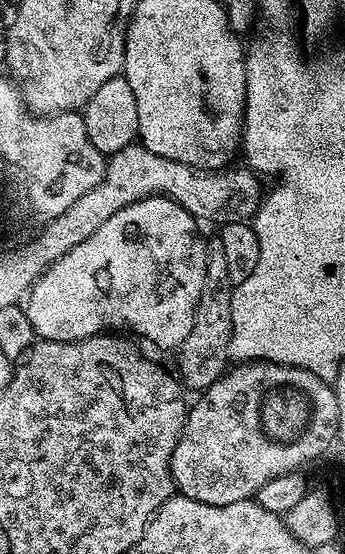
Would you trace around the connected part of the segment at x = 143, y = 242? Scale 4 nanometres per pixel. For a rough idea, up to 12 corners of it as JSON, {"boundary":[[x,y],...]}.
{"boundary":[[142,198],[25,299],[36,339],[193,329],[207,242]]}

